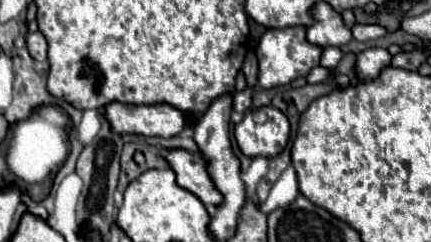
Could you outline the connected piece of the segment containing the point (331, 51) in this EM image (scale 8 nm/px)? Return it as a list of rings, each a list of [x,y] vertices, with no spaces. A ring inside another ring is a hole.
[[[325,47],[321,53],[321,65],[333,69],[341,61],[341,57],[343,57],[343,51],[339,47]]]

